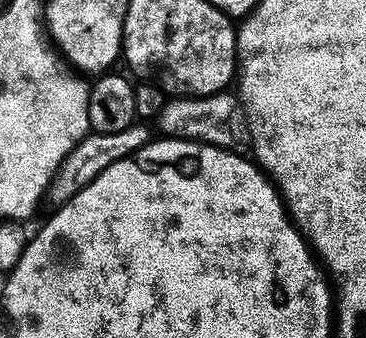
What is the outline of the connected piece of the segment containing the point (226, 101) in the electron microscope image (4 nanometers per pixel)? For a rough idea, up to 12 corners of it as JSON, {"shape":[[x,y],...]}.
{"shape":[[232,92],[172,96],[159,133],[244,152],[252,125]]}

